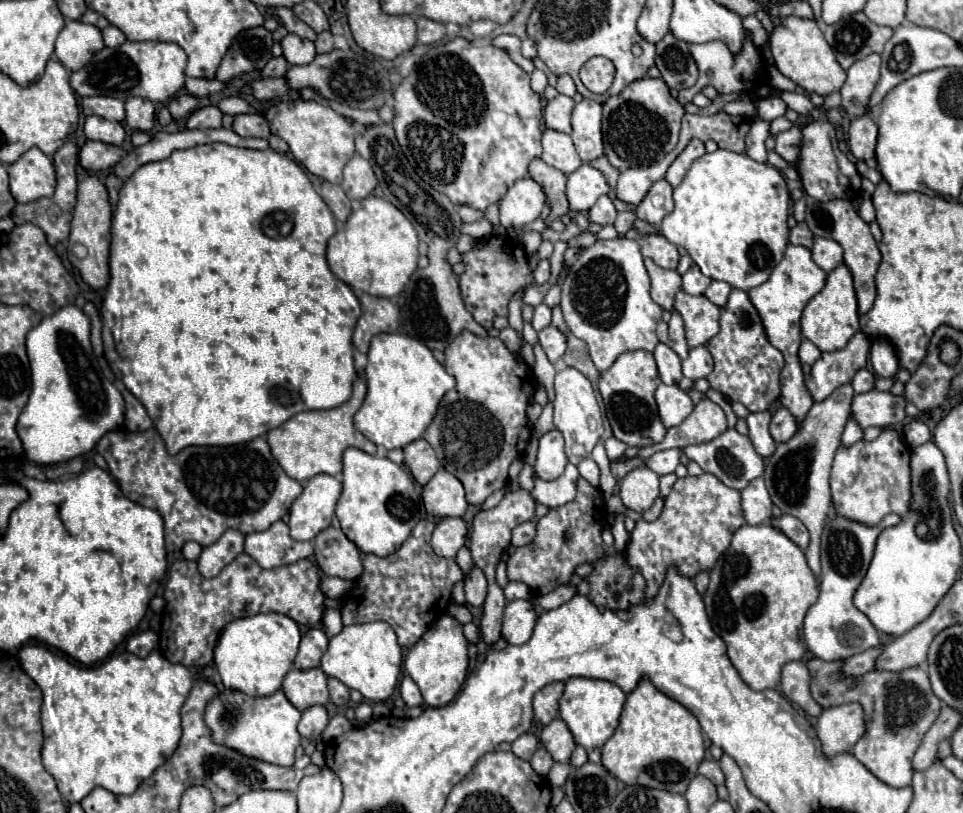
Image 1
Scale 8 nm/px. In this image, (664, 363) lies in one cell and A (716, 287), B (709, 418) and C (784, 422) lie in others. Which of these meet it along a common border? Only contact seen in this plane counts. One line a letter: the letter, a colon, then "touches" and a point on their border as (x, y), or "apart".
A: apart
B: apart
C: apart

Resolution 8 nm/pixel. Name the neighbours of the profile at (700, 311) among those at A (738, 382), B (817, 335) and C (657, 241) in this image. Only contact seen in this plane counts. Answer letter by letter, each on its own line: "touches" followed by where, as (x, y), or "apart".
A: touches (719, 327)
B: apart
C: apart

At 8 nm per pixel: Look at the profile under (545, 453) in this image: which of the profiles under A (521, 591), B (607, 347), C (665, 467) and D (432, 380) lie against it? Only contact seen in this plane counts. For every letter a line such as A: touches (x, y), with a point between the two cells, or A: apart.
A: apart
B: apart
C: apart
D: apart

